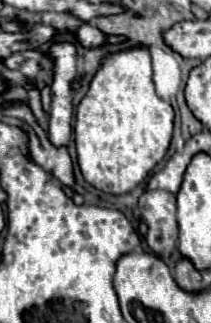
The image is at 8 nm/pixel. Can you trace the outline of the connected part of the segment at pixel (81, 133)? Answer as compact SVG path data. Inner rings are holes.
M145 47L109 55L75 115L77 163L85 181L111 195L123 195L143 183L165 157L173 133L173 107L159 99L151 81L151 57Z

